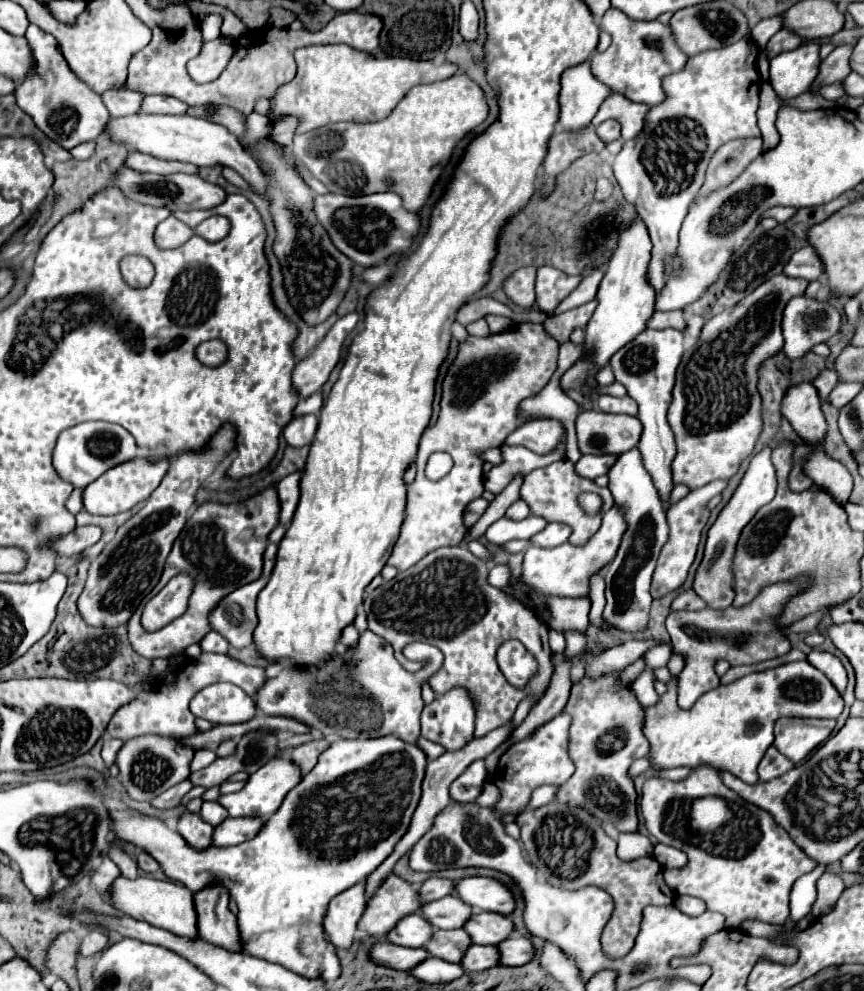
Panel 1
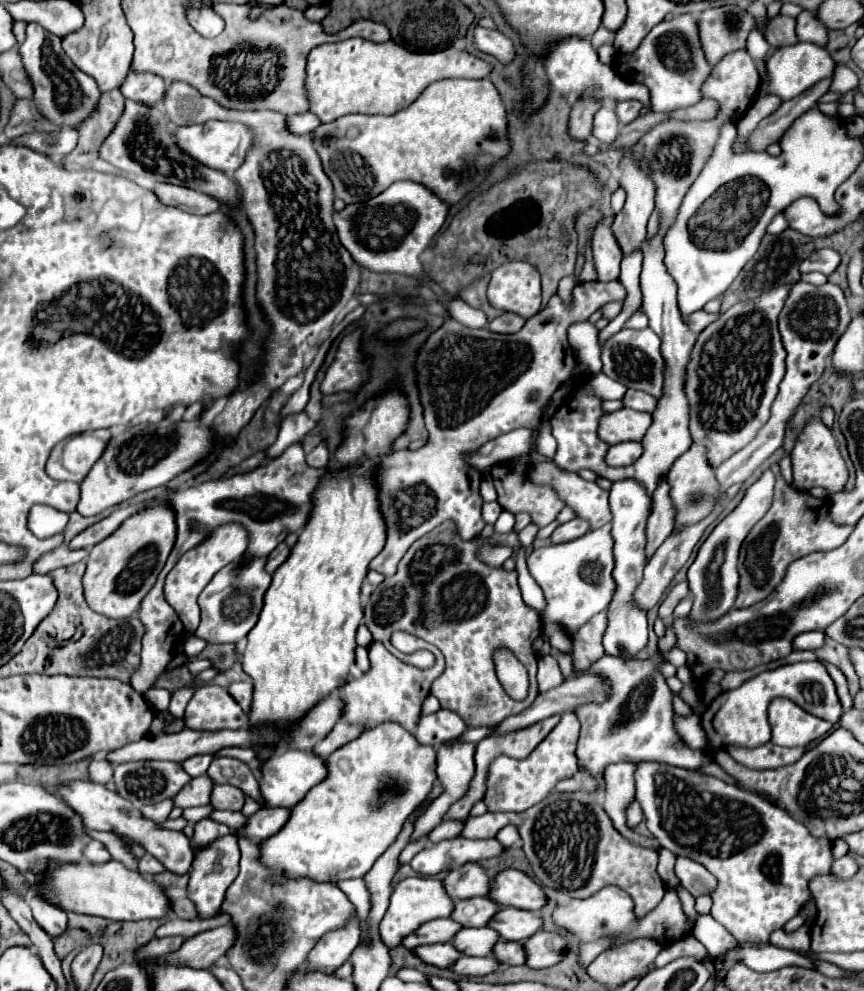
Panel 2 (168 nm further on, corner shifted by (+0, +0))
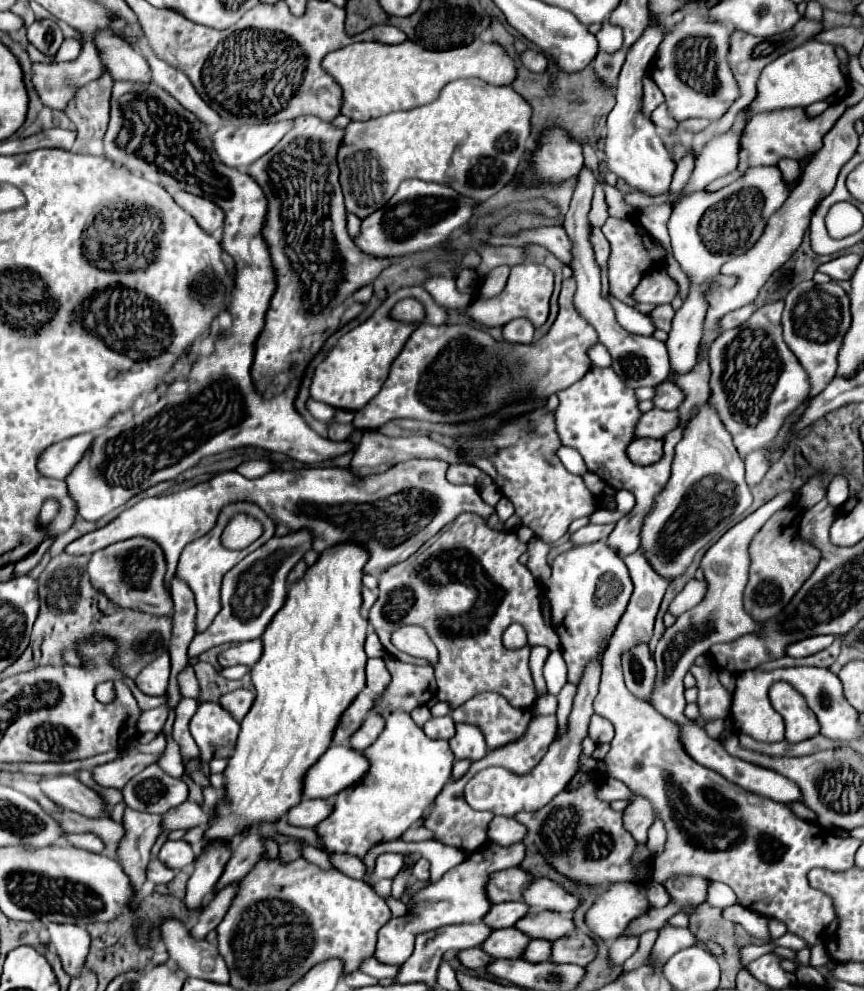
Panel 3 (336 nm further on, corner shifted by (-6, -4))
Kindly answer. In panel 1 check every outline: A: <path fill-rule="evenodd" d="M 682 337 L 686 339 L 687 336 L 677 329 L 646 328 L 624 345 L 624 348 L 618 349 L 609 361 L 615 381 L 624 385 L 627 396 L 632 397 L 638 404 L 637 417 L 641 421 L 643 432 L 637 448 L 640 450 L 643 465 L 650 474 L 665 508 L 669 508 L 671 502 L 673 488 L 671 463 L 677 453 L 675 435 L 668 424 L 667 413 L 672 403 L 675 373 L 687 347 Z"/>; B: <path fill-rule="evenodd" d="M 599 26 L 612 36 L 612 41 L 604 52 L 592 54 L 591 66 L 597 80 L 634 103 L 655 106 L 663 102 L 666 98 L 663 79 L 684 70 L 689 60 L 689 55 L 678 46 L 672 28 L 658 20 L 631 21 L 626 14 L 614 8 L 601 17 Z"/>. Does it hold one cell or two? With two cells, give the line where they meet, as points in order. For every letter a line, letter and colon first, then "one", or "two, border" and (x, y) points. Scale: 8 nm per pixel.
A: one
B: one

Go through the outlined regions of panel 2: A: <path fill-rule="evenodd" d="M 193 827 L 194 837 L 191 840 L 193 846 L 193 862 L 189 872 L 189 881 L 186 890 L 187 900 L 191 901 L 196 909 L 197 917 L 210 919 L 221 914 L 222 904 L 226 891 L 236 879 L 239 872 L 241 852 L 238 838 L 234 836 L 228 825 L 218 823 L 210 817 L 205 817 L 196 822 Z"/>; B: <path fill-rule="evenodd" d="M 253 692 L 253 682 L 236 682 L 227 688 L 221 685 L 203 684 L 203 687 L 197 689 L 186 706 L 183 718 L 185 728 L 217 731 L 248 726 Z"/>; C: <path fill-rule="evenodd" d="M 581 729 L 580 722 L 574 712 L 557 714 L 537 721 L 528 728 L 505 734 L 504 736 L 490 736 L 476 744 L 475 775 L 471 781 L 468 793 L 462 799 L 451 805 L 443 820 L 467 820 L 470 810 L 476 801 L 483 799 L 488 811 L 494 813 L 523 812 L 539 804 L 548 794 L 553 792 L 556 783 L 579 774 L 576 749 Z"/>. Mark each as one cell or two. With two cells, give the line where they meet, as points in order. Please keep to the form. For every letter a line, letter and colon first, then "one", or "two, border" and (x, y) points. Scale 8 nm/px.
A: two, border (230, 832), (214, 837), (206, 844), (193, 848)
B: two, border (227, 687), (227, 690), (235, 698), (239, 706), (248, 714)
C: two, border (561, 714), (559, 721), (526, 756), (515, 758), (501, 754), (489, 765), (483, 798)

